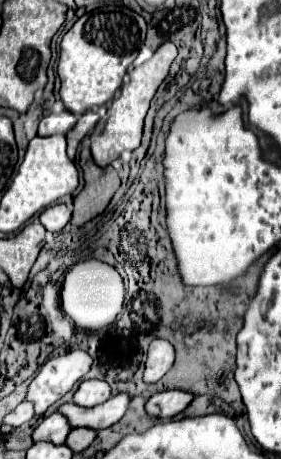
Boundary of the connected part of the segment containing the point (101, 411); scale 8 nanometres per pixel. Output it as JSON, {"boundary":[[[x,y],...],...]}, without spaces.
{"boundary":[[[117,393],[111,399],[107,399],[105,403],[85,409],[79,407],[75,403],[65,403],[59,407],[59,411],[69,419],[71,427],[89,427],[89,429],[105,429],[113,423],[117,423],[127,407],[129,407],[131,397],[127,393]]]}

